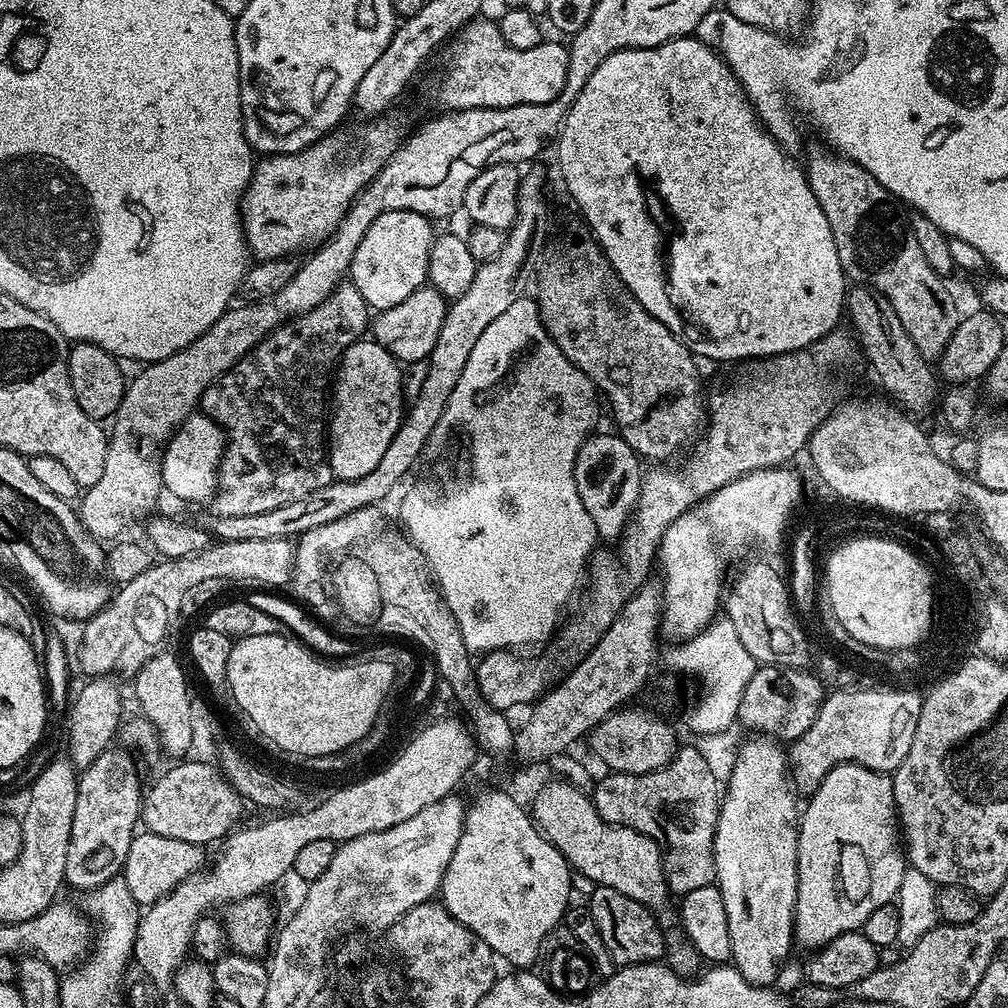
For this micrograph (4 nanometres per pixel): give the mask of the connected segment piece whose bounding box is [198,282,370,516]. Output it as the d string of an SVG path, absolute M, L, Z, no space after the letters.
M351 282L339 284L334 291L314 310L310 310L301 316L294 316L286 324L273 330L265 340L256 348L251 348L241 360L229 370L225 376L219 376L202 394L198 408L203 415L208 416L224 431L226 443L224 457L220 460L220 474L215 496L210 501L211 511L218 516L230 514L262 514L266 510L274 510L278 506L286 506L286 502L296 502L298 498L304 498L306 494L314 494L314 490L322 490L322 486L332 483L334 477L332 467L328 464L326 451L326 393L330 388L330 381L334 376L334 369L340 355L348 349L355 340L365 339L370 328L370 309L368 304L358 294L358 290Z

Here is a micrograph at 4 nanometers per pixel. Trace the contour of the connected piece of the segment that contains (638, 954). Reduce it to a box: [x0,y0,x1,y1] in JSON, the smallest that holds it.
[590,886,665,965]

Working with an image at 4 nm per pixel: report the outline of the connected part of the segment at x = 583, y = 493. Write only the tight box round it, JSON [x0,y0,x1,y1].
[574,432,642,542]

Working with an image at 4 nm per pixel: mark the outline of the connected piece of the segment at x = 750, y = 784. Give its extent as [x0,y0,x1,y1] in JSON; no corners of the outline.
[714,734,801,986]

